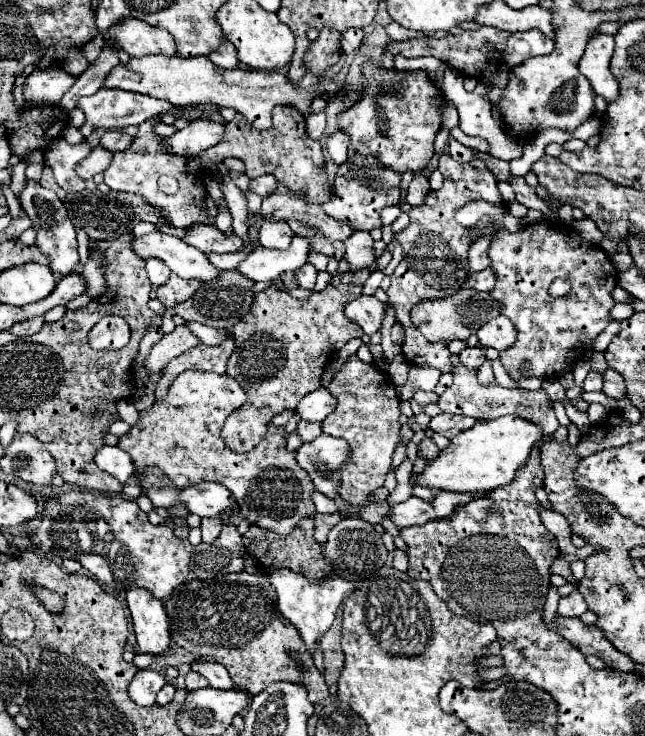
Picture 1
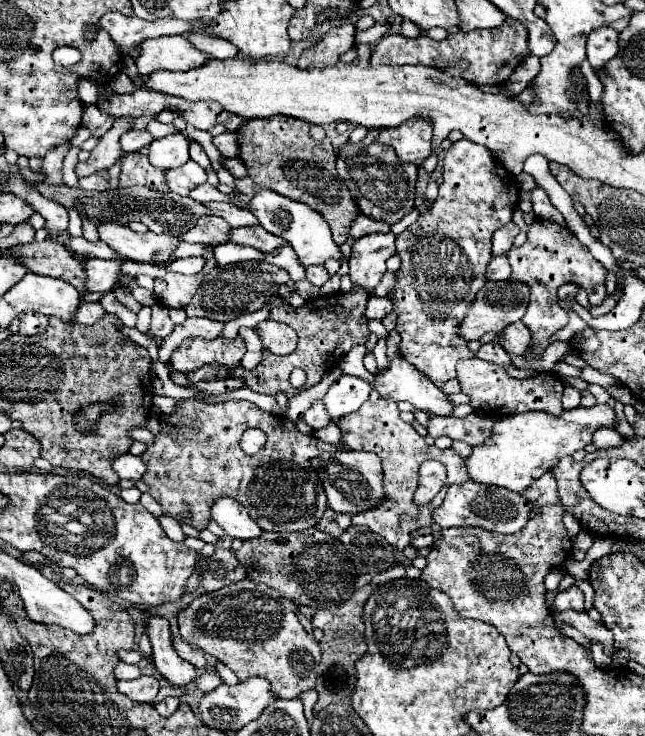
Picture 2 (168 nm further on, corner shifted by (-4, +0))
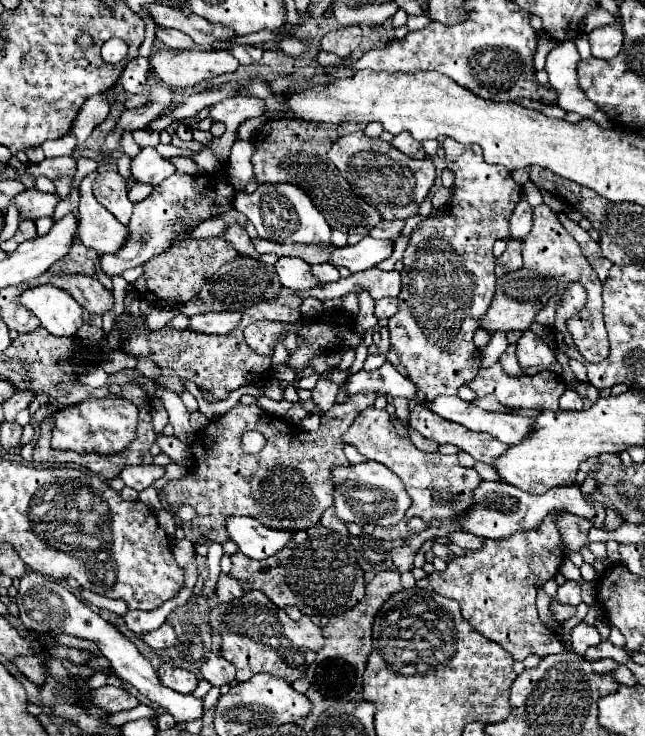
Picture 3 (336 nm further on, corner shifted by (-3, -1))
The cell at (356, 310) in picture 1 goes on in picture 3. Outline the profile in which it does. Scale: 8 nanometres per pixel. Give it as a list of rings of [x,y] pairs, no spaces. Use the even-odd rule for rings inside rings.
[[[382,298],[376,302],[376,308],[374,308],[374,316],[376,318],[390,318],[398,312],[398,302],[396,298]]]

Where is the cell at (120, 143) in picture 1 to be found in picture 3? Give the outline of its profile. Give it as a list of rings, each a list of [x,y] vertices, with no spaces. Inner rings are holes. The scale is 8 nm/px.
[[[144,128],[144,130],[136,130],[132,136],[134,136],[134,142],[140,148],[144,148],[144,146],[154,146],[156,148],[160,144],[160,132],[156,132],[156,130]]]

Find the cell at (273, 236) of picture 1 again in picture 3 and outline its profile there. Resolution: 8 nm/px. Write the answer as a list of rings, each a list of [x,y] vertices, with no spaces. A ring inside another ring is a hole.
[[[278,258],[276,262],[276,272],[280,276],[282,286],[292,288],[292,290],[306,290],[312,286],[318,286],[320,282],[314,280],[310,272],[310,264],[306,264],[300,258]]]

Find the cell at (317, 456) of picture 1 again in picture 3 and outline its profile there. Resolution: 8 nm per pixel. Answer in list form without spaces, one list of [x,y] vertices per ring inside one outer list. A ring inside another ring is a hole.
[[[364,462],[364,464],[352,464],[352,466],[336,466],[332,470],[332,482],[334,482],[334,508],[336,516],[342,522],[356,522],[356,524],[384,524],[394,526],[398,524],[406,510],[410,508],[410,496],[404,490],[402,480],[384,464],[378,462]],[[368,488],[374,490],[374,496],[368,494]]]

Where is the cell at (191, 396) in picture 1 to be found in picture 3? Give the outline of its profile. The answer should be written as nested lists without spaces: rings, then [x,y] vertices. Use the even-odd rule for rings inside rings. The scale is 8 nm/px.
[[[350,400],[344,404],[336,404],[326,416],[320,418],[322,424],[318,432],[306,432],[306,430],[296,430],[288,420],[276,418],[276,416],[266,416],[262,408],[256,404],[244,406],[236,404],[232,410],[226,414],[214,418],[208,422],[208,426],[200,432],[196,432],[194,442],[190,444],[190,452],[194,458],[194,472],[184,474],[178,480],[168,480],[166,486],[162,488],[162,494],[166,498],[166,504],[190,504],[196,510],[198,524],[186,526],[186,530],[192,530],[194,534],[206,536],[210,542],[226,542],[228,534],[224,528],[224,518],[226,516],[252,516],[260,520],[268,528],[278,528],[278,530],[306,530],[312,528],[322,512],[332,506],[332,494],[334,494],[334,484],[330,476],[332,466],[348,466],[348,460],[342,452],[342,436],[350,428]],[[246,430],[260,430],[268,438],[268,446],[264,446],[258,454],[244,454],[240,450],[240,434]]]

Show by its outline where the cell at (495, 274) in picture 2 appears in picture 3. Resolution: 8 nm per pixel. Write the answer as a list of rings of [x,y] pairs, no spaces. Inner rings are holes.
[[[512,240],[512,242],[508,244],[508,248],[506,248],[506,252],[498,258],[498,262],[500,262],[502,266],[506,266],[510,272],[512,272],[512,270],[522,268],[522,252],[520,252],[520,242]]]

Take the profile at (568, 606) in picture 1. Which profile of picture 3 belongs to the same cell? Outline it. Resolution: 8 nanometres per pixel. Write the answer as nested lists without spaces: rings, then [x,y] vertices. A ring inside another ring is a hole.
[[[566,580],[562,586],[558,586],[558,594],[556,594],[556,600],[560,604],[580,604],[582,598],[580,598],[580,586],[576,582],[570,582]]]

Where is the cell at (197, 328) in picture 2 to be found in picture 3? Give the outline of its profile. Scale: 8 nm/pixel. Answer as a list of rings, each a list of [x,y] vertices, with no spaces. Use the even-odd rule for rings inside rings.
[[[206,312],[190,316],[188,330],[202,334],[228,334],[238,326],[238,312]]]

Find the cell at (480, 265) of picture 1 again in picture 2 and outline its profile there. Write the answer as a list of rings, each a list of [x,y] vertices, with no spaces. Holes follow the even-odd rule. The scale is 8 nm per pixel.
[[[511,221],[509,225],[497,229],[497,231],[493,233],[493,255],[503,255],[503,253],[507,253],[507,251],[511,249],[511,243],[513,243],[513,239],[517,237],[517,233],[519,233],[519,227],[517,227],[513,221]]]

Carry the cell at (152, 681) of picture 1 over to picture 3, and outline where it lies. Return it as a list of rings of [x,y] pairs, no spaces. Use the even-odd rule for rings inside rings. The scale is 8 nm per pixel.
[[[106,684],[106,686],[98,688],[98,690],[94,690],[94,704],[104,708],[106,712],[114,714],[114,712],[136,708],[140,704],[140,700],[136,700],[136,696],[126,692],[122,686]]]

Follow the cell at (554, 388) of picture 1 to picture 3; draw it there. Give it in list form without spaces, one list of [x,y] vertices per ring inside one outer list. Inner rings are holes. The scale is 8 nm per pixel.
[[[566,388],[566,392],[560,398],[560,410],[582,410],[582,408],[584,408],[584,400],[578,396],[578,392]]]

